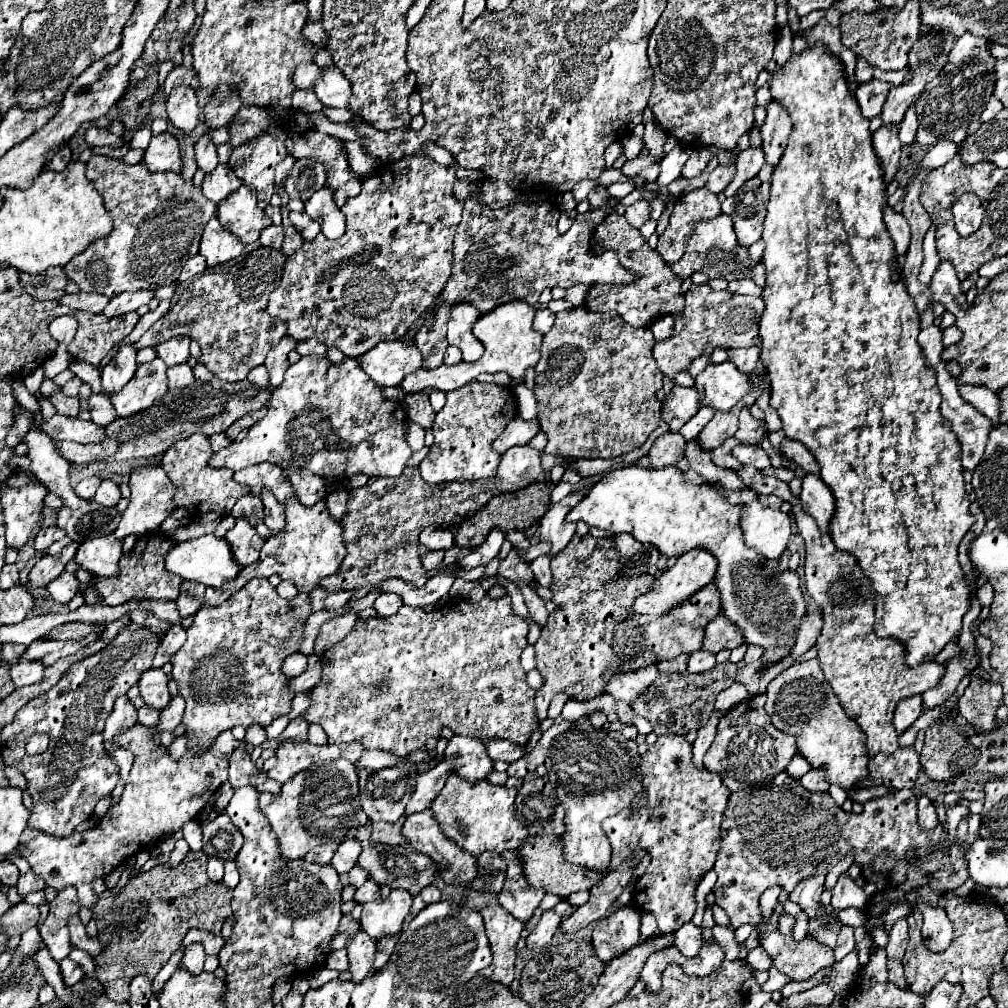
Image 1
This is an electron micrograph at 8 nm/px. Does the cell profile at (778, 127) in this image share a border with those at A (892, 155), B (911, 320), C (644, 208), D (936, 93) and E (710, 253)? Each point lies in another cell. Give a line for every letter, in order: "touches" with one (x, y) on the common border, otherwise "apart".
A: apart
B: touches (791, 126)
C: apart
D: apart
E: apart

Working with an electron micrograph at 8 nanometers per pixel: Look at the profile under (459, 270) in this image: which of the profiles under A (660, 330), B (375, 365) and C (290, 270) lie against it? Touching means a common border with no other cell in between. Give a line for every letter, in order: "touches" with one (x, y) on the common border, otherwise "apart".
A: apart
B: touches (420, 352)
C: touches (452, 248)

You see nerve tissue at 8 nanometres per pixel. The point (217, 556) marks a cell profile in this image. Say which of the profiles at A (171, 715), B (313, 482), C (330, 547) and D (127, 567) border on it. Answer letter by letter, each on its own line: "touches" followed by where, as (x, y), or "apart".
A: apart
B: apart
C: touches (226, 581)
D: touches (167, 568)

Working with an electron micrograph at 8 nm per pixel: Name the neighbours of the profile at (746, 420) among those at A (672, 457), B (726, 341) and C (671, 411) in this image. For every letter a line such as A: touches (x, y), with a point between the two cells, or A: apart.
A: apart
B: apart
C: apart

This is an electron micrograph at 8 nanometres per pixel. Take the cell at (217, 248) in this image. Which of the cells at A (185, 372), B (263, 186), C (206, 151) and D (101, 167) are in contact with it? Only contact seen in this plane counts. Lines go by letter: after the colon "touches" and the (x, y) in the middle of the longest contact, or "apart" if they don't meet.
A: apart
B: apart
C: apart
D: touches (202, 232)

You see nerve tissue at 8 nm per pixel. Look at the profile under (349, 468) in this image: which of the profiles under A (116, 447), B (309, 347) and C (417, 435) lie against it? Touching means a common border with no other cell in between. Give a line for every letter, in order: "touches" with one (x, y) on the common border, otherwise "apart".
A: touches (271, 396)
B: touches (313, 354)
C: touches (407, 438)

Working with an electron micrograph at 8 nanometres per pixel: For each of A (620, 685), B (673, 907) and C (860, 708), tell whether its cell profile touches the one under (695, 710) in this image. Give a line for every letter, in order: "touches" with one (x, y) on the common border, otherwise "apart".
A: touches (647, 690)
B: touches (672, 734)
C: apart

